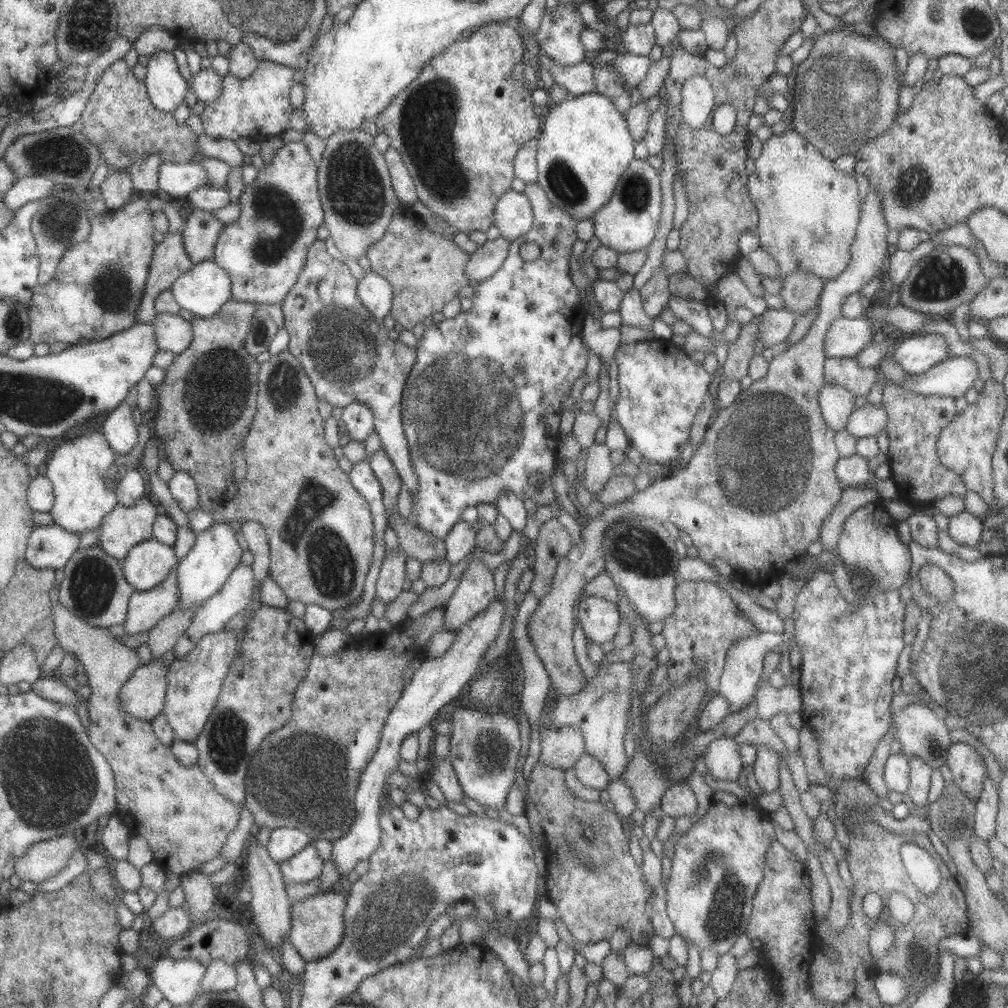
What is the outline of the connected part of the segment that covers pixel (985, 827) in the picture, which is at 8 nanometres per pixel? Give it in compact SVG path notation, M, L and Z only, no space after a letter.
M987 774L979 799L975 802L975 837L988 844L995 836L997 812L999 809L999 794Z

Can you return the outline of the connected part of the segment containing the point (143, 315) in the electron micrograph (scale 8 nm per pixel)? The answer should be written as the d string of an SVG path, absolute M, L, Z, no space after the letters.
M182 229L168 231L163 242L157 246L145 299L138 315L139 323L150 324L158 318L157 298L163 292L170 291L174 283L195 266L186 250Z

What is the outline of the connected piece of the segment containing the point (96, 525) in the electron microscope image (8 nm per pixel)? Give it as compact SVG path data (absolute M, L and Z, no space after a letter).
M94 428L82 436L65 441L47 463L47 476L53 482L57 497L51 512L56 525L82 536L101 529L105 519L121 504L115 484L106 477L112 465L118 463L118 453L109 444L105 432L97 430Z

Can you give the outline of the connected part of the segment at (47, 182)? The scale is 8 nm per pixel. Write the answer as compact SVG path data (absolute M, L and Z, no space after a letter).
M26 176L19 178L5 195L6 204L14 210L20 210L29 202L40 201L54 192L55 182L47 176Z

